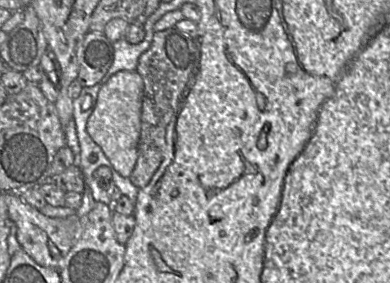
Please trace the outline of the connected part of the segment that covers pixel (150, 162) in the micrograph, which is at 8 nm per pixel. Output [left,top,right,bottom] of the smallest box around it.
[129,28,201,189]

